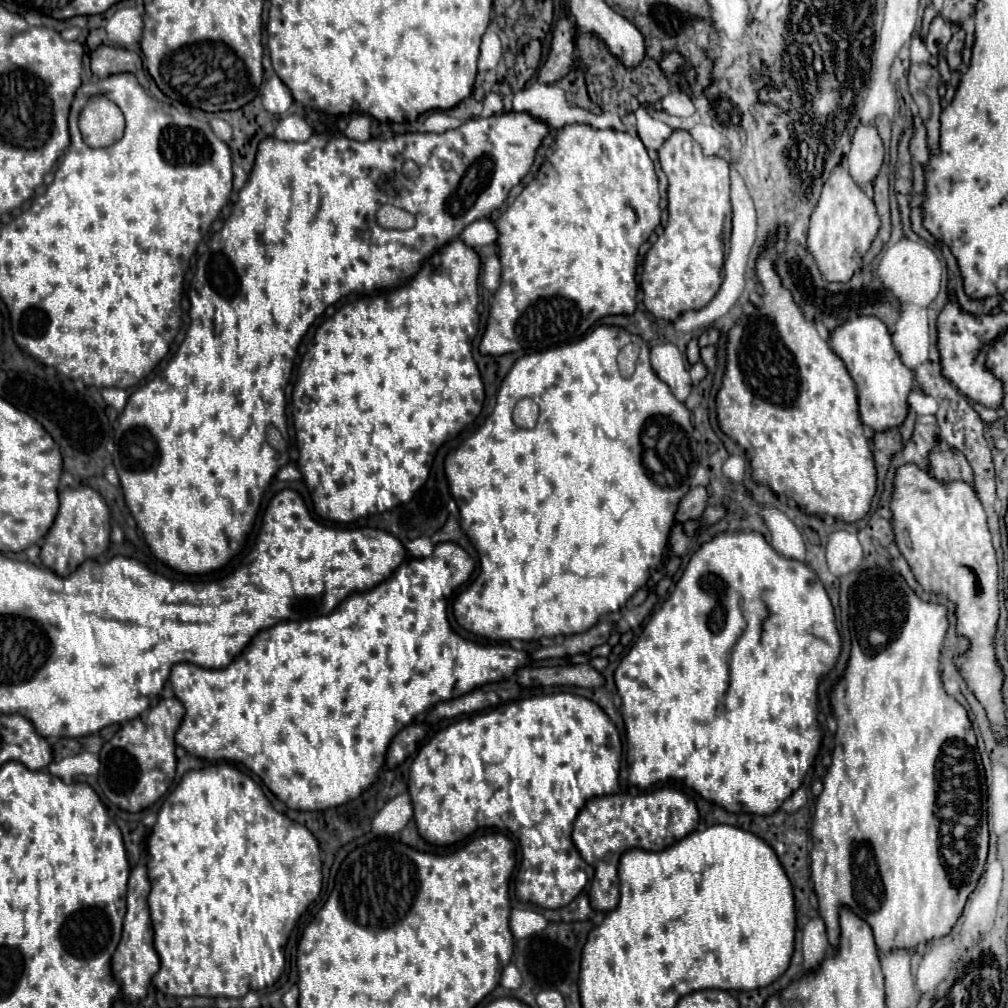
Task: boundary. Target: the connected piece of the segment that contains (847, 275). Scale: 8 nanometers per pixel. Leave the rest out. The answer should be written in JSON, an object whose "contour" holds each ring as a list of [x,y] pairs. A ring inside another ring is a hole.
{"contour":[[[839,163],[823,185],[817,207],[811,215],[807,247],[827,281],[847,283],[863,267],[863,255],[879,231],[879,215],[873,199],[851,179],[845,163]]]}

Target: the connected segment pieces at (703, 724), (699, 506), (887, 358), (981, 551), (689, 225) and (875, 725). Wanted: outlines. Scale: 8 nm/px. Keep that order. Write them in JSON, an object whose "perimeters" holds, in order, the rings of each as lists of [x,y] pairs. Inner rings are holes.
{"perimeters":[[[[723,531],[723,533],[715,535],[711,541],[703,543],[703,545],[691,555],[691,559],[689,559],[689,563],[687,563],[687,567],[685,567],[681,579],[677,581],[673,593],[667,597],[667,601],[661,605],[661,609],[657,609],[657,611],[651,615],[651,619],[649,619],[649,623],[643,627],[643,631],[641,631],[637,643],[633,645],[633,649],[629,651],[629,655],[623,657],[623,661],[621,661],[621,671],[619,671],[619,667],[615,669],[614,680],[617,691],[619,691],[619,695],[621,695],[621,701],[623,701],[623,703],[621,703],[621,713],[623,713],[625,729],[627,729],[629,783],[635,787],[639,787],[639,789],[647,789],[647,787],[651,787],[651,785],[655,785],[655,783],[667,783],[669,779],[679,779],[679,781],[683,781],[687,787],[691,787],[691,789],[695,789],[697,793],[701,793],[707,801],[711,801],[711,803],[715,803],[715,805],[721,805],[721,807],[727,809],[729,813],[743,813],[743,811],[745,811],[745,813],[755,813],[755,815],[771,815],[771,813],[775,813],[775,811],[781,807],[781,803],[783,803],[793,791],[797,791],[797,789],[801,787],[803,777],[805,777],[807,769],[813,765],[815,755],[817,755],[817,751],[819,751],[821,735],[819,735],[817,711],[815,711],[815,707],[817,707],[817,681],[819,681],[819,675],[825,675],[825,673],[835,665],[835,661],[837,661],[837,657],[839,657],[839,651],[841,651],[841,639],[839,639],[837,625],[835,625],[835,613],[833,613],[831,601],[829,601],[829,597],[827,597],[827,593],[825,593],[825,587],[823,587],[823,583],[819,581],[819,577],[817,577],[817,573],[815,573],[813,569],[809,569],[809,567],[807,567],[805,563],[801,563],[801,561],[785,559],[783,555],[777,555],[777,551],[773,551],[773,547],[765,541],[765,537],[763,537],[761,533],[753,533],[753,531],[749,531],[749,533],[743,533],[743,531],[739,531],[739,533],[737,533],[737,531]],[[765,627],[769,627],[769,635],[773,635],[773,639],[797,639],[797,643],[795,643],[795,641],[785,641],[785,643],[773,643],[773,641],[771,641],[771,643],[769,643],[769,637],[765,637]]],[[[693,487],[679,503],[677,513],[675,513],[675,521],[677,523],[685,523],[689,519],[699,519],[705,505],[707,505],[707,489],[705,487]]],[[[869,315],[847,319],[845,323],[841,323],[841,327],[837,327],[837,331],[831,331],[829,345],[841,357],[851,379],[857,385],[861,421],[873,431],[885,431],[889,427],[901,425],[907,415],[907,395],[911,391],[913,371],[905,367],[897,357],[885,323]]],[[[915,463],[901,465],[895,471],[893,477],[893,495],[889,501],[891,509],[891,523],[895,533],[895,543],[903,557],[907,559],[909,567],[913,569],[917,581],[923,585],[925,591],[941,593],[947,599],[955,601],[957,605],[957,633],[971,639],[969,653],[957,657],[957,665],[961,667],[961,673],[969,685],[969,689],[975,693],[975,697],[981,701],[981,705],[987,711],[987,717],[991,721],[991,727],[1005,737],[1005,705],[1001,697],[1001,685],[1003,685],[1003,673],[997,665],[995,653],[993,653],[993,635],[999,619],[999,601],[997,601],[997,559],[995,549],[991,545],[991,533],[987,529],[987,517],[981,507],[981,501],[977,499],[977,493],[973,485],[965,481],[951,481],[943,483],[937,481],[931,471],[925,471],[917,467]]],[[[681,129],[661,145],[659,163],[669,179],[669,221],[645,255],[641,287],[647,311],[673,321],[685,311],[705,307],[721,287],[723,257],[729,250],[732,228],[730,172],[725,159],[703,155],[701,145]]],[[[883,567],[863,569],[857,581],[849,589],[851,655],[849,655],[843,677],[835,683],[835,687],[829,693],[833,715],[837,719],[835,749],[833,749],[831,767],[827,769],[827,775],[823,779],[823,791],[815,803],[815,815],[813,815],[813,825],[810,829],[811,843],[813,843],[813,849],[809,853],[811,879],[815,883],[815,893],[819,897],[819,913],[827,925],[827,937],[829,937],[833,951],[837,949],[837,943],[839,943],[839,909],[843,905],[851,907],[859,917],[863,917],[871,925],[879,951],[891,951],[893,947],[911,949],[929,939],[947,935],[951,927],[955,925],[957,917],[961,915],[963,905],[969,893],[975,889],[979,875],[983,871],[983,865],[987,859],[987,845],[989,845],[985,773],[983,773],[975,733],[971,729],[967,711],[955,697],[947,695],[941,683],[939,655],[941,655],[941,645],[945,641],[947,629],[949,629],[947,607],[919,599],[917,593],[905,583],[905,579],[899,573],[891,573],[889,569],[883,569]]]]}

